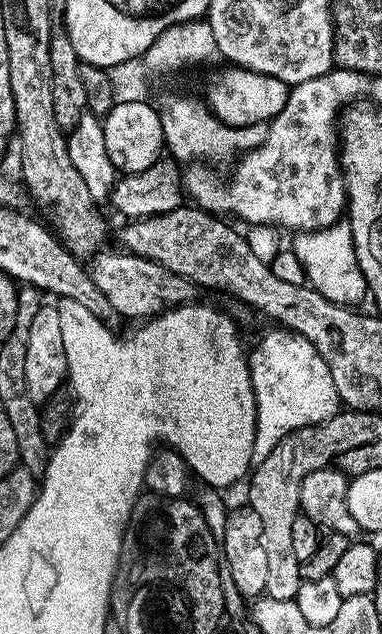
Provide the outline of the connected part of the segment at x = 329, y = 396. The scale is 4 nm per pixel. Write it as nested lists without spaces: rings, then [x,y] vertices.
[[[274,327],[274,330],[268,332],[254,349],[251,348],[247,361],[257,405],[256,438],[253,439],[250,460],[251,466],[256,467],[264,463],[268,459],[269,452],[292,431],[327,421],[341,410],[342,404],[339,395],[336,394],[336,385],[332,381],[332,375],[329,374],[327,363],[299,333]]]

